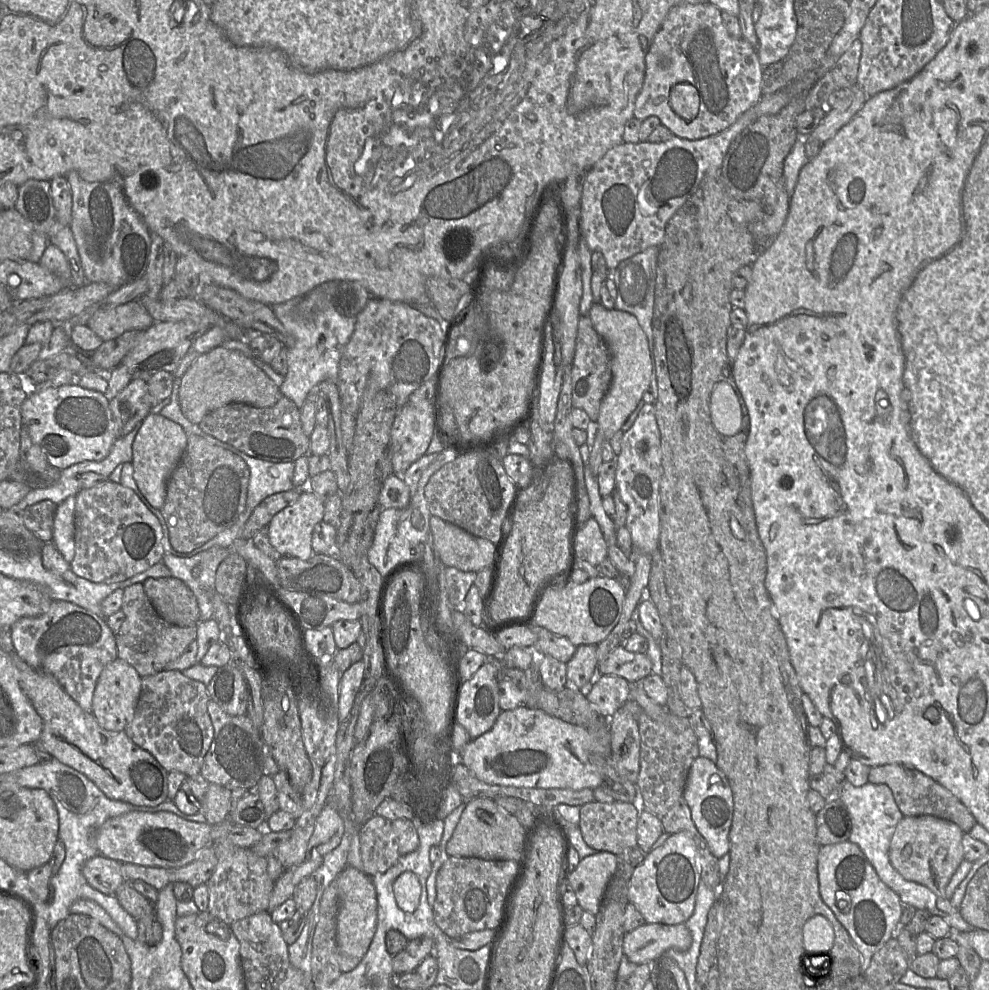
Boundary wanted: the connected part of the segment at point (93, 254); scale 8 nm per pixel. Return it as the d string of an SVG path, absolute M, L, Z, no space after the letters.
M72 170L66 174L72 195L70 229L87 282L106 283L116 289L141 279L147 270L150 232L114 182L87 182Z

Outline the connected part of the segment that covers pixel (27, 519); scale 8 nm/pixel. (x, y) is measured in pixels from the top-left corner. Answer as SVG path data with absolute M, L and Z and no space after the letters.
M43 500L19 512L25 527L44 543L52 542L53 524L57 505Z

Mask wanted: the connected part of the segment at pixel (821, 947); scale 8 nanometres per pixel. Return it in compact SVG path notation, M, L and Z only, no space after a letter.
M822 916L810 918L803 927L804 949L814 961L828 959L834 943L834 931L827 919Z

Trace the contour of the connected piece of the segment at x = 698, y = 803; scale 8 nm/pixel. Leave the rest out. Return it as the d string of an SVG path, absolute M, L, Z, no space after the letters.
M699 756L692 764L683 798L691 810L691 817L698 832L717 858L729 853L729 833L734 815L733 794L729 781L716 763Z

